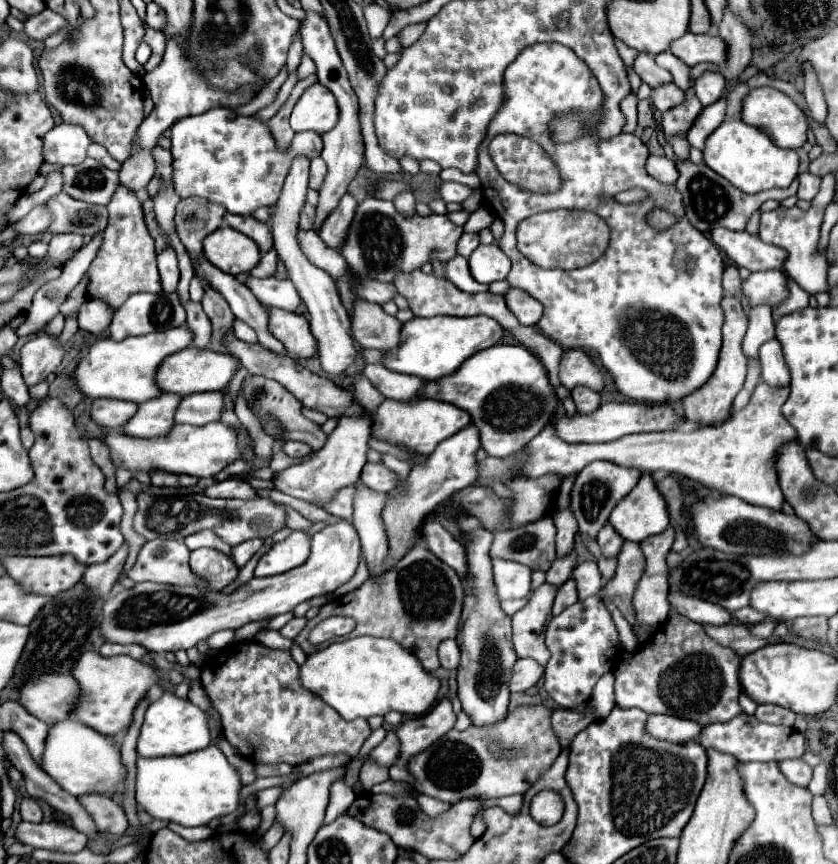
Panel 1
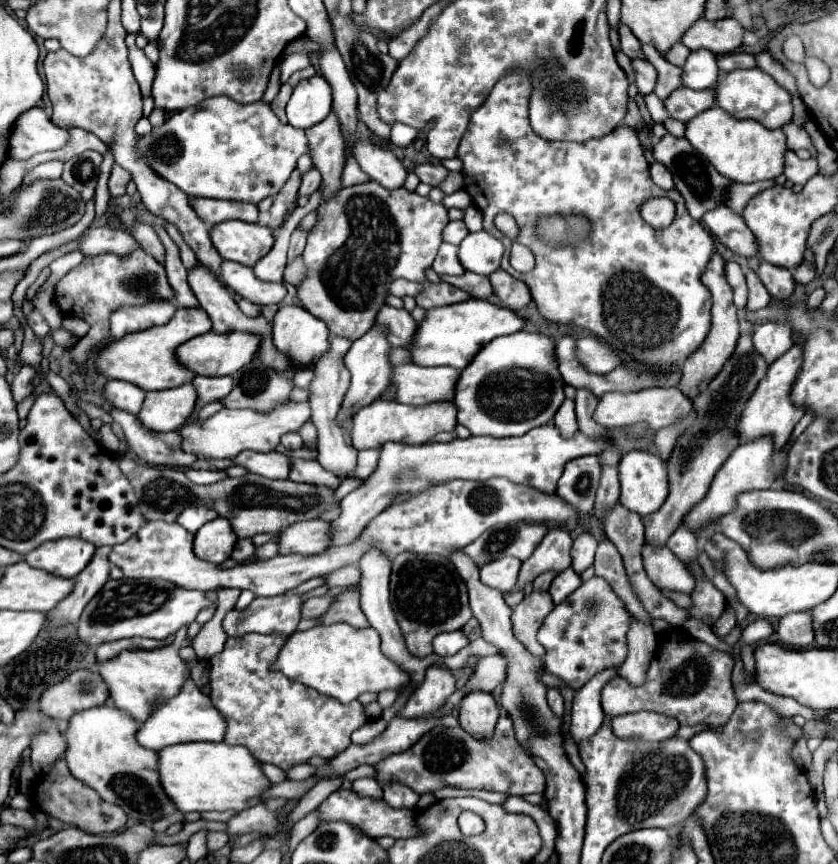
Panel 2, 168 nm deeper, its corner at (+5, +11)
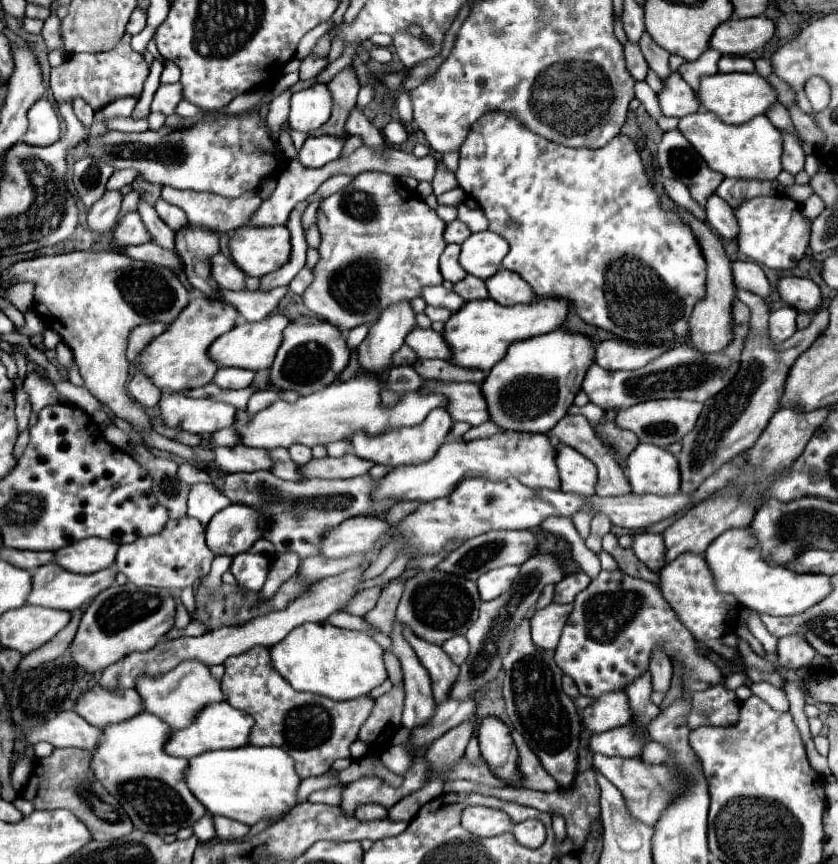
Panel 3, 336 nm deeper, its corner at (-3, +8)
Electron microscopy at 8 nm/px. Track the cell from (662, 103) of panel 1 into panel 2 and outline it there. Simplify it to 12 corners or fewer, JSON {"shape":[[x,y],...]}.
{"shape":[[642,59],[632,61],[642,95],[656,89],[656,67]]}

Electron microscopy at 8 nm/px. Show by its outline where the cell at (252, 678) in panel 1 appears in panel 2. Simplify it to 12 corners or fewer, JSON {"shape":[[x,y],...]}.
{"shape":[[286,635],[210,663],[224,741],[288,769],[368,719],[272,669]]}

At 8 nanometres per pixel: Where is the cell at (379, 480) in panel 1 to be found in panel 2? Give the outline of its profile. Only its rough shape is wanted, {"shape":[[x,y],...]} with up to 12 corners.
{"shape":[[380,451],[358,453],[354,475],[366,481],[378,467]]}

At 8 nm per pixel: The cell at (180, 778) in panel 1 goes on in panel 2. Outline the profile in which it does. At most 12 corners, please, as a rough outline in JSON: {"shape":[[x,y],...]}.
{"shape":[[184,743],[158,751],[176,809],[260,803],[270,785],[246,747]]}

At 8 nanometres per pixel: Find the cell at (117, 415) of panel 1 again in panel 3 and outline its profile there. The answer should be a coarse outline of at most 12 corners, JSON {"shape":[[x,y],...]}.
{"shape":[[142,372],[128,382],[128,392],[146,408],[156,406],[162,390]]}

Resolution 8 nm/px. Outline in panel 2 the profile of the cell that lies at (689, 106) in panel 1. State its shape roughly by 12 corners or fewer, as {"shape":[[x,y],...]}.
{"shape":[[642,45],[646,59],[658,69],[656,95],[664,101],[684,87],[676,67],[652,45]]}

